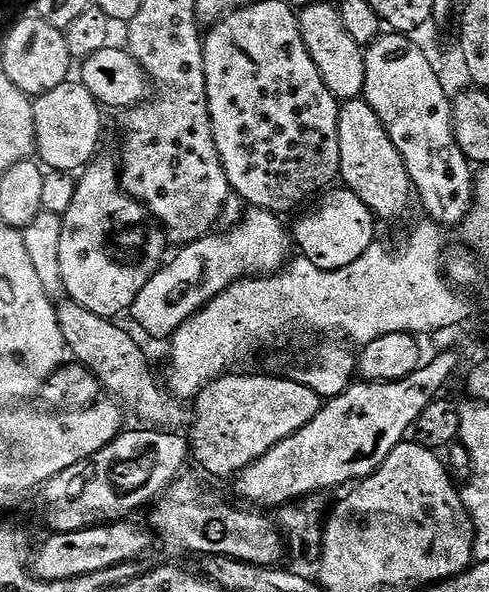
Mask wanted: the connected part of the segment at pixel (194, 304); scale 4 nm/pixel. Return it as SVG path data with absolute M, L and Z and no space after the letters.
M250 208L245 214L243 219L234 224L225 235L218 236L217 233L212 233L205 238L201 238L196 242L184 244L178 251L180 251L175 257L174 255L162 266L160 267L157 274L155 274L149 281L146 283L145 288L141 289L141 293L137 295L137 300L131 306L131 310L129 312L130 318L133 317L134 321L151 337L155 339L163 339L163 341L168 340L172 337L181 325L185 323L187 319L191 319L197 312L201 310L205 305L211 303L216 299L221 293L225 291L225 289L231 287L233 284L239 282L243 278L250 277L266 277L270 274L278 274L288 262L291 253L289 253L289 249L292 250L293 241L290 235L290 232L285 231L284 225L278 220L280 219L274 212L269 212L265 210L261 210L259 208Z

